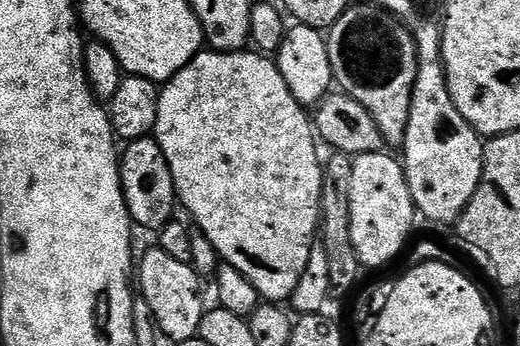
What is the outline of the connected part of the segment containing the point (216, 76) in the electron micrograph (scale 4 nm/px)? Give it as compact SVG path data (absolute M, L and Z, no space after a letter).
M211 48L196 54L194 60L182 72L178 72L169 82L163 83L159 91L158 116L156 117L156 129L154 137L156 143L162 148L162 156L170 164L170 172L174 176L176 196L181 207L192 213L192 218L201 232L209 238L219 257L229 266L233 266L261 296L272 304L284 304L289 301L294 288L302 279L302 272L309 263L311 246L318 240L318 227L320 224L320 197L324 187L324 167L322 158L316 155L318 138L314 133L314 122L309 111L300 105L298 100L286 88L286 80L282 80L282 72L276 67L271 57L259 52L223 52Z

